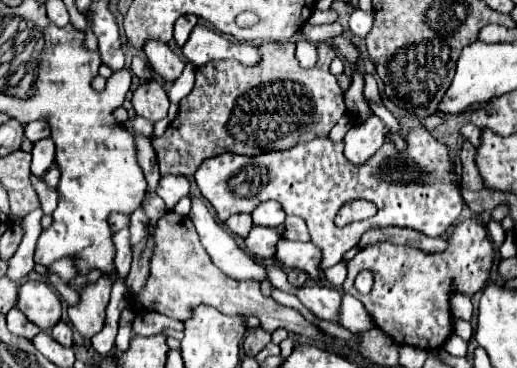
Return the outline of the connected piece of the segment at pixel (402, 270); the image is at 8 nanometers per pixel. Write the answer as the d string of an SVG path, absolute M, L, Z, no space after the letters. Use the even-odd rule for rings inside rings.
M463 219L457 223L455 231L449 235L449 245L439 255L419 253L419 249L407 249L397 245L379 243L367 249L361 249L347 263L347 279L343 291L357 297L375 325L393 337L399 345L415 345L421 349L439 349L445 339L451 335L453 319L449 307L451 291L459 289L469 297L485 287L489 271L493 265L493 243L485 231L485 225L479 219ZM361 269L369 269L375 275L375 285L369 295L361 295L353 281Z

